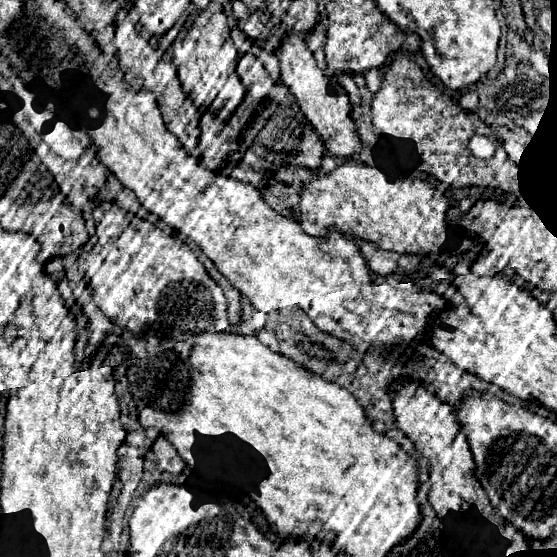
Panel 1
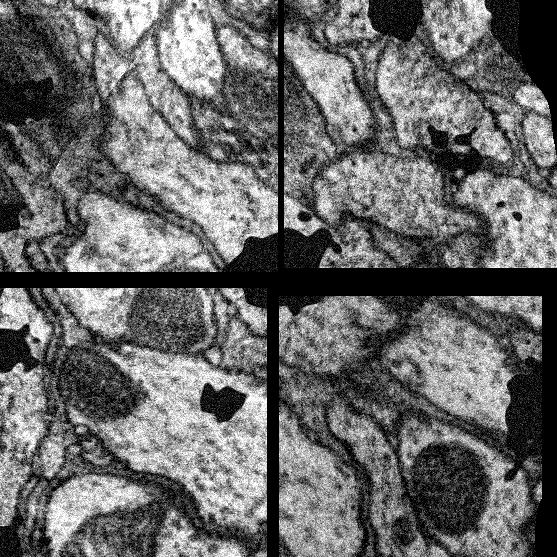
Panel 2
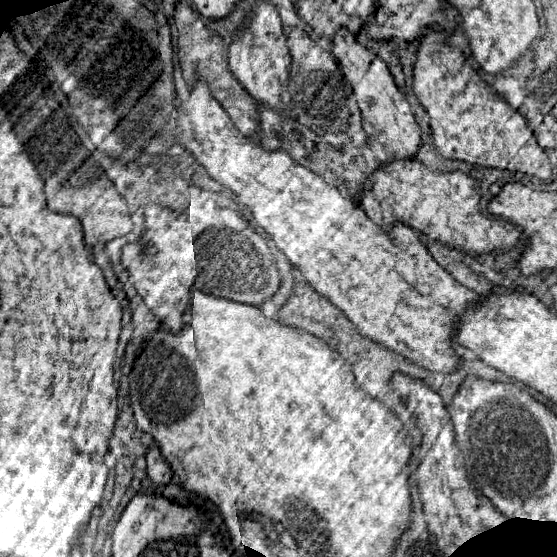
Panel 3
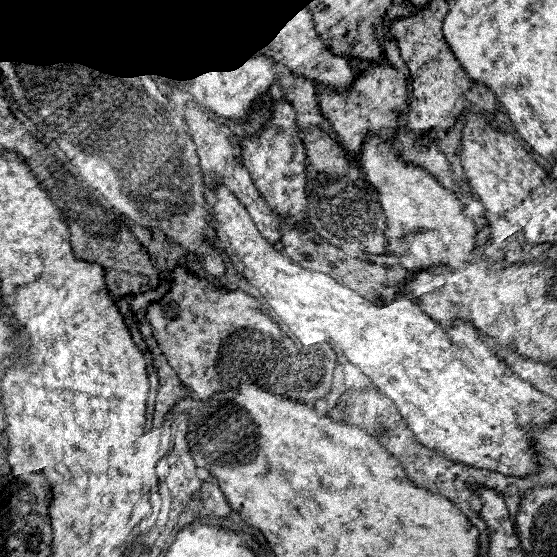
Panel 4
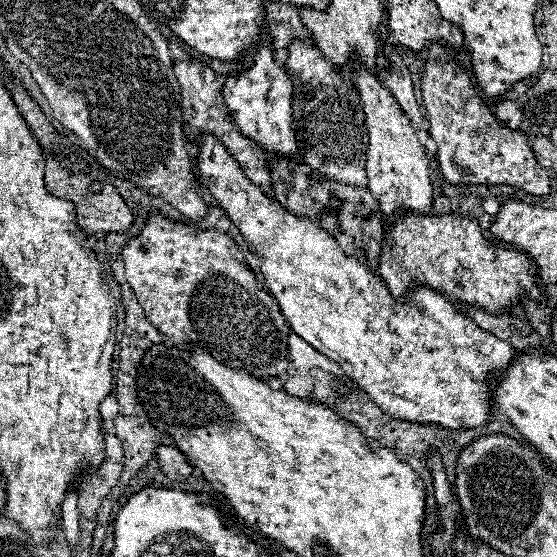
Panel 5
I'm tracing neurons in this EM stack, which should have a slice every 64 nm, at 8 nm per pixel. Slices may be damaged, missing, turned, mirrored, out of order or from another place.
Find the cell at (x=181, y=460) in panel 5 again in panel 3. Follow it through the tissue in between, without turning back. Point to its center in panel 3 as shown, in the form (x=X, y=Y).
(x=160, y=472)

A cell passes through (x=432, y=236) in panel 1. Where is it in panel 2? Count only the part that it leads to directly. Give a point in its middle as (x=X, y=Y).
(x=407, y=198)

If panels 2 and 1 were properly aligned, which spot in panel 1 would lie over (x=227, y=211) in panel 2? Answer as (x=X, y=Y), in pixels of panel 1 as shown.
(x=222, y=228)

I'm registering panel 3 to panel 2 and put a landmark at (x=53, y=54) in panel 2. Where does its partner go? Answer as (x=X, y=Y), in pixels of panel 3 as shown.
(x=138, y=40)

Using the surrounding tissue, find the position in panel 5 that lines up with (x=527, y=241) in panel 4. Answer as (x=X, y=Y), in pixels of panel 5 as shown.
(x=445, y=180)

